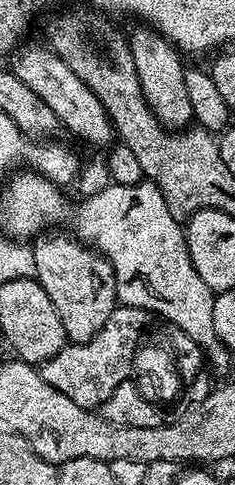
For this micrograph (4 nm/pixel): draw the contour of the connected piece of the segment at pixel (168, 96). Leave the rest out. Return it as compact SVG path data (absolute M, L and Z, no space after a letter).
M137 24L133 31L128 31L129 51L135 64L137 79L141 85L141 94L145 97L145 103L149 105L151 113L160 120L161 125L166 128L185 128L193 122L193 113L191 112L191 100L187 97L187 80L185 72L186 63L183 64L182 55L172 42L167 41L159 31L153 29L148 24Z

